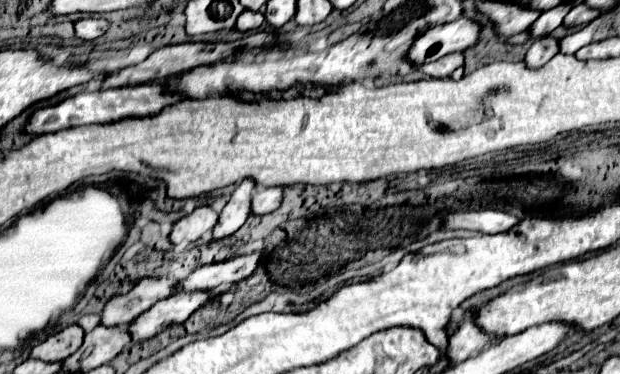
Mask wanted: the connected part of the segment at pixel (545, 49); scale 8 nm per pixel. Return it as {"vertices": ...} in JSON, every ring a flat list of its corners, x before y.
{"vertices":[[539,37,533,41,531,49,527,51,527,57,525,57,525,65,531,67,531,69,537,69,537,67,543,67,549,59,553,59,557,53,559,53,558,40,553,37]]}

